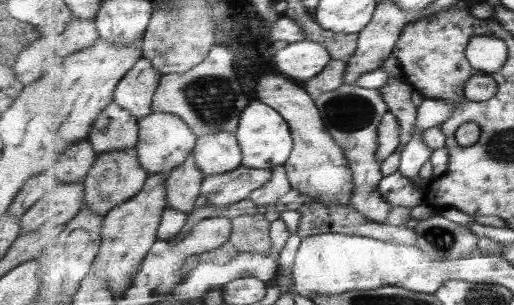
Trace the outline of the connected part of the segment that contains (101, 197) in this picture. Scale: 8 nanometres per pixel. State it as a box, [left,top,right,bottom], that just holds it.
[86,149,149,216]

